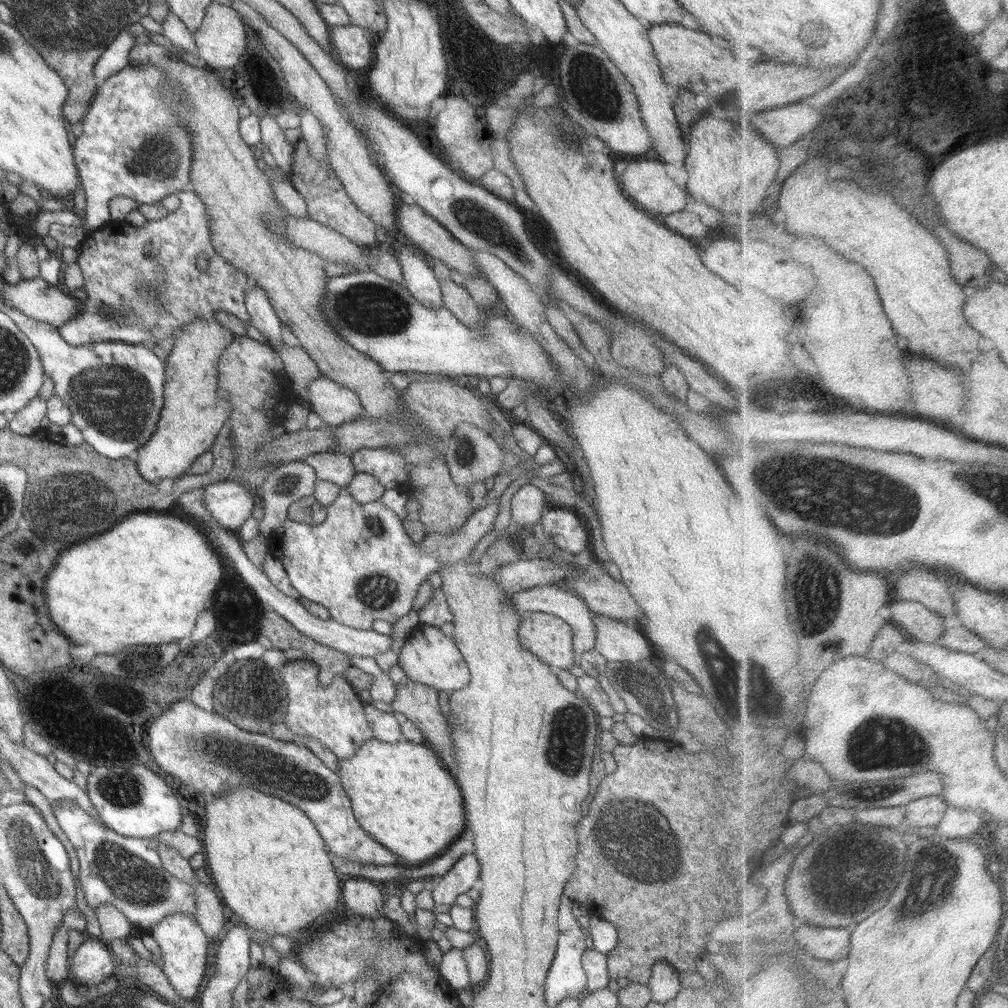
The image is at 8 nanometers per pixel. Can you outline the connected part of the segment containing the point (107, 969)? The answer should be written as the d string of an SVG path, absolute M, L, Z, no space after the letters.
M87 938L70 956L70 972L73 978L85 986L96 986L115 972L112 952L108 946L96 938Z

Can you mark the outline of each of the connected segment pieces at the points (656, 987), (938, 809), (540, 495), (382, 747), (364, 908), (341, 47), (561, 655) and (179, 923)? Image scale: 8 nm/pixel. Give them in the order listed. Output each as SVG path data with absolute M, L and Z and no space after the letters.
M664 960L653 965L651 977L647 982L651 993L651 1000L658 1003L666 1003L673 1000L682 989L678 981L676 968Z
M932 795L914 800L908 806L906 826L920 826L920 832L931 832L946 816L948 802L943 795Z
M527 483L512 498L512 523L531 528L541 522L549 497L538 487Z
M376 738L366 740L352 758L340 760L336 773L352 801L352 811L360 826L370 832L370 836L374 836L381 846L392 850L399 858L404 858L402 862L422 865L432 861L444 853L467 828L462 806L463 792L458 781L428 744L414 744L408 740L392 744Z
M360 877L344 878L341 886L341 900L347 909L352 909L359 917L381 915L384 905L383 888Z
M350 24L346 26L329 26L331 43L336 50L338 61L350 70L373 66L374 40L372 32Z
M526 611L520 620L518 639L532 654L551 668L569 669L577 665L578 658L574 658L574 645L572 645L572 627L558 618L558 616L546 612Z
M172 914L162 918L153 926L151 935L160 946L163 958L163 964L160 967L172 989L181 998L194 1000L208 964L209 940L199 923L193 914Z

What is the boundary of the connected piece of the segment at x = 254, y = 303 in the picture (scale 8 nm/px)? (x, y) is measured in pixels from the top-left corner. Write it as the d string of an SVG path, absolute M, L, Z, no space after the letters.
M252 284L244 296L244 304L251 318L249 323L262 335L278 344L282 344L283 341L287 344L292 342L288 332L282 330L283 321L276 314L270 298L266 296L266 292L260 286Z

